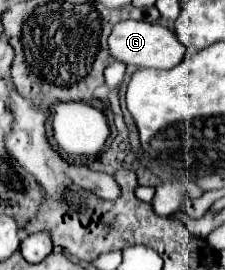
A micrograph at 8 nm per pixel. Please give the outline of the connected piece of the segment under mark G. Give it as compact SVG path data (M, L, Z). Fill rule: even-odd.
M147 21L117 23L113 27L113 33L109 35L109 49L111 55L125 65L153 67L153 69L171 69L183 61L183 55L187 55L187 47L175 37L175 31L159 23L147 23Z

